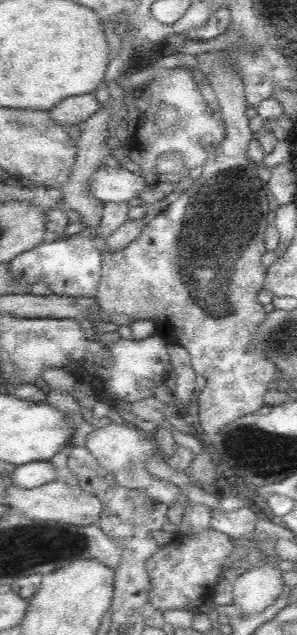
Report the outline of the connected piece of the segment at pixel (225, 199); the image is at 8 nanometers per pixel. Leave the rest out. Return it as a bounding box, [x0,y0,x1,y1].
[95,49,280,437]

